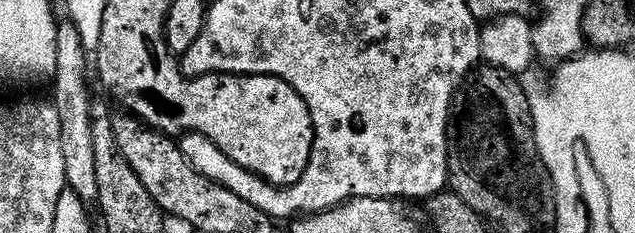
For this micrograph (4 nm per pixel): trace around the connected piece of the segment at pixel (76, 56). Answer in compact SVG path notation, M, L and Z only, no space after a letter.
M59 22L56 29L56 69L52 80L52 86L54 86L52 102L60 119L60 148L66 170L65 186L74 191L82 200L94 201L96 200L96 169L94 169L92 158L92 127L90 125L92 94L90 95L89 89L86 88L86 63L88 67L88 51L82 47L80 33L71 22Z

